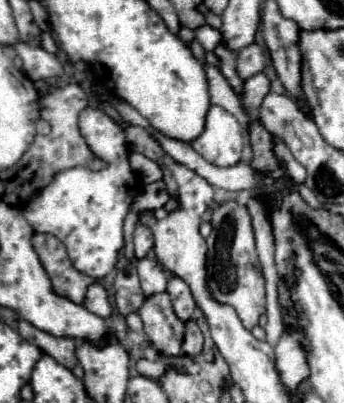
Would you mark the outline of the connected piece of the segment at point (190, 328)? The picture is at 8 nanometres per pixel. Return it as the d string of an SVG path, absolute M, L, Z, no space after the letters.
M186 321L184 323L184 343L182 343L182 351L190 357L198 355L202 349L202 333L200 327L196 325L196 321Z

